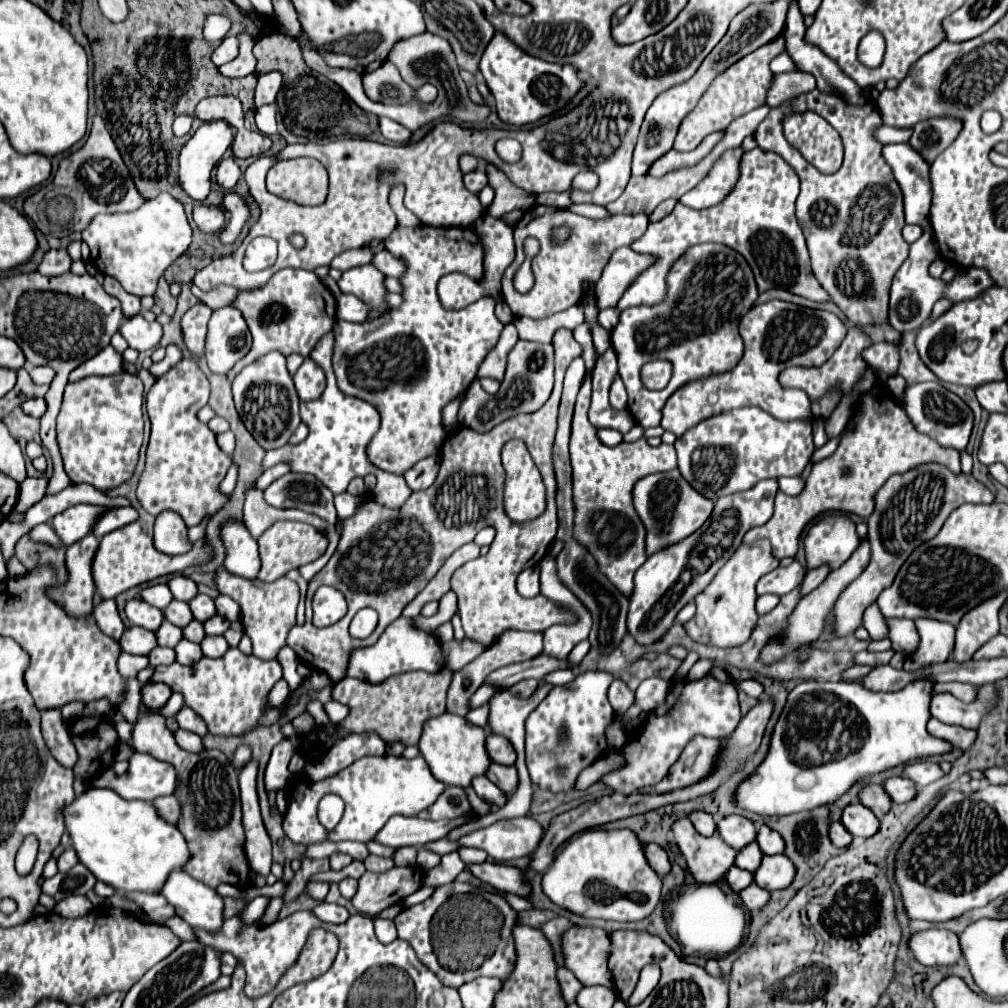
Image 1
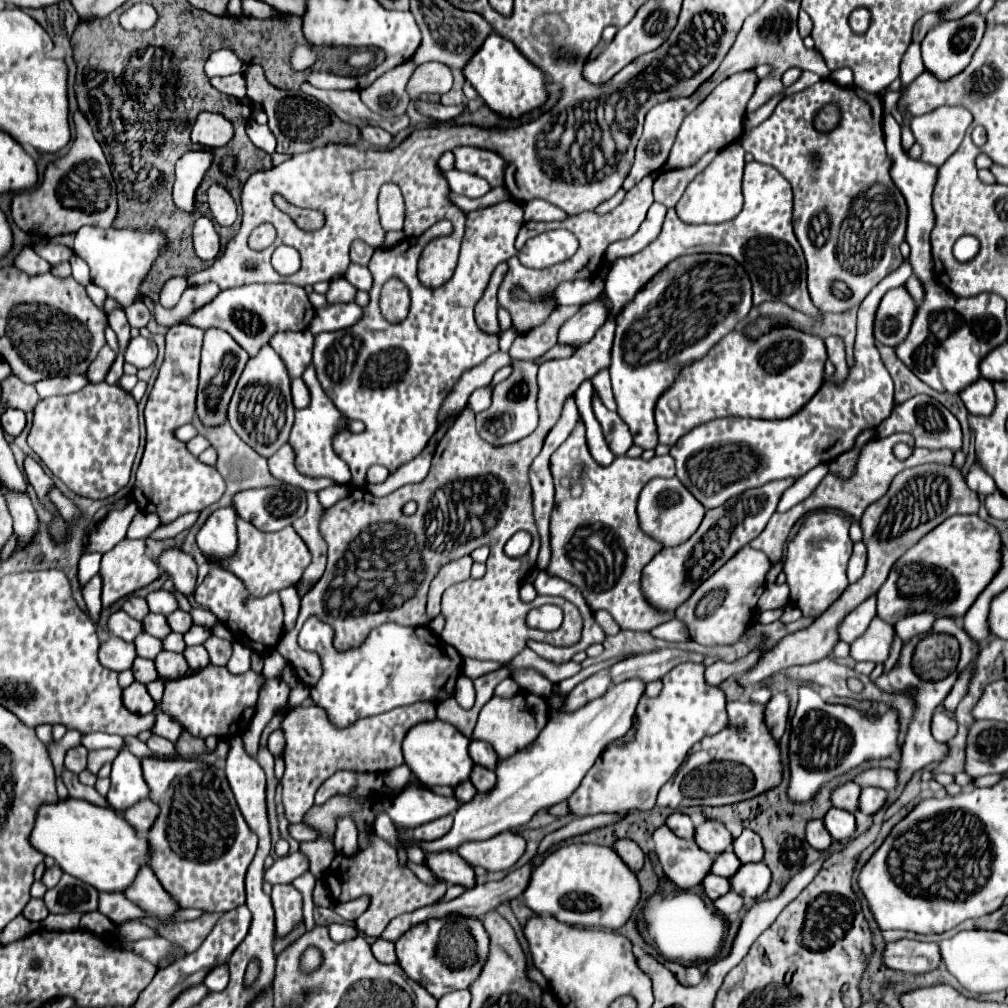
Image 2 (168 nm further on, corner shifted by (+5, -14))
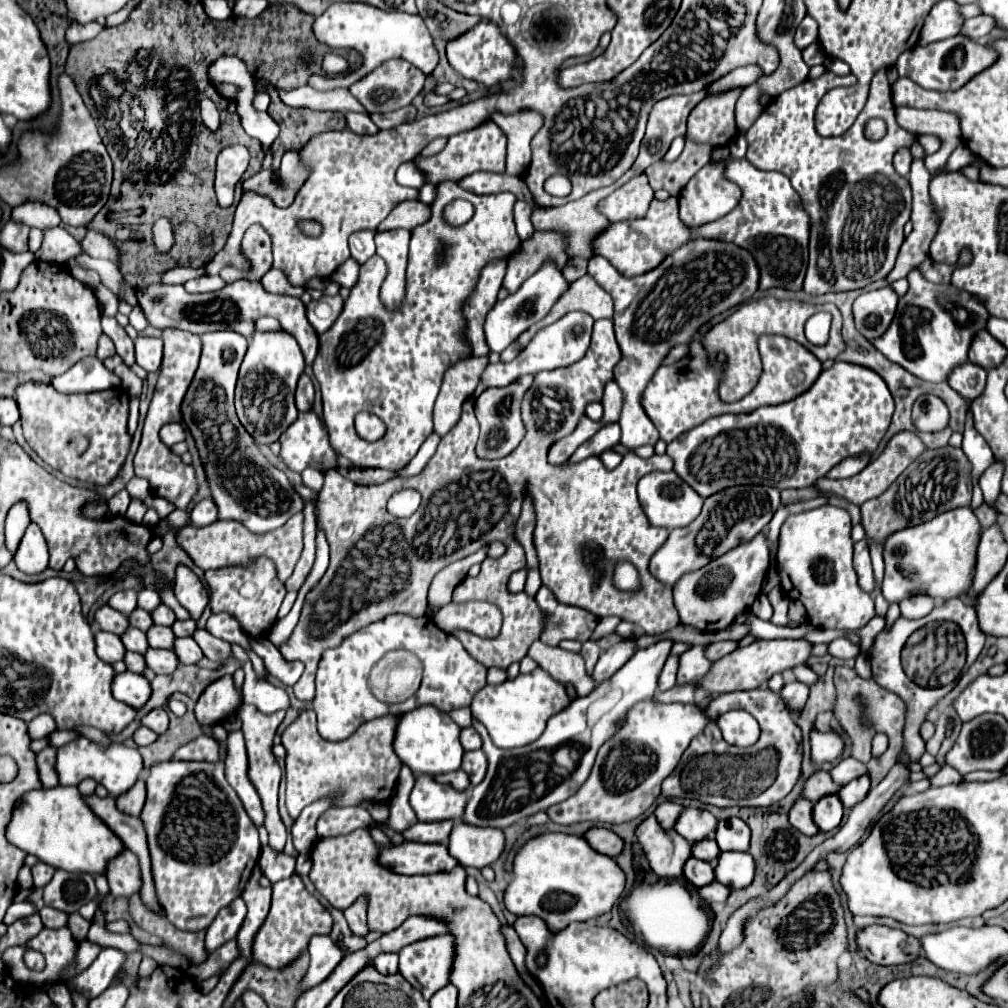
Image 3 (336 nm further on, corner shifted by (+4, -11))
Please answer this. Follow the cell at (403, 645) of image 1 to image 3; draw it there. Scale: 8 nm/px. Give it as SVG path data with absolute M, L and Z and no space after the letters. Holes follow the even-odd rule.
M388 615L368 627L352 633L336 649L330 649L322 655L318 673L316 673L316 697L312 707L318 715L318 733L326 741L342 741L356 731L368 719L384 715L402 715L420 705L434 705L444 713L450 713L460 707L468 707L476 691L486 685L486 667L468 655L462 643L442 629L436 627L430 615L410 617L410 615ZM388 649L412 649L424 665L424 685L416 697L404 701L404 705L384 705L368 693L368 669L384 655Z

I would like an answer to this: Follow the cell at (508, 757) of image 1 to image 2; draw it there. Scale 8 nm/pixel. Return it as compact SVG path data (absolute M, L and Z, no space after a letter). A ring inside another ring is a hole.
M473 740L469 752L471 752L471 758L473 758L475 764L479 764L479 766L483 766L483 768L489 768L489 770L495 770L495 768L497 768L499 758L497 758L495 750L491 748L491 744Z

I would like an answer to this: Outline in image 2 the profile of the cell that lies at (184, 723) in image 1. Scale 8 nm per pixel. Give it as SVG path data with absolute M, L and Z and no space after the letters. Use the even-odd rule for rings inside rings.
M157 712L157 722L155 722L155 728L153 728L153 734L163 736L163 738L167 738L171 742L177 742L181 738L181 734L183 734L183 728L175 718L171 718L171 716L163 714L163 712Z

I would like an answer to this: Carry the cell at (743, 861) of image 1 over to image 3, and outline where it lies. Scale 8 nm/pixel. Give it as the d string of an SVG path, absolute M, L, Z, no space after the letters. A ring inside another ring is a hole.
M710 837L692 845L692 857L708 861L710 865L716 865L716 853L720 853L720 849L718 849L716 841Z

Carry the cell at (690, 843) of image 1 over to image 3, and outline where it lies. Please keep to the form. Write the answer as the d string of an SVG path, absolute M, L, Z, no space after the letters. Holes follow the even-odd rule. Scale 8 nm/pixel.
M648 815L638 827L636 827L638 843L642 845L642 851L650 863L650 869L658 877L680 877L686 857L690 857L690 843L684 841L674 829L664 831L656 823L656 817Z

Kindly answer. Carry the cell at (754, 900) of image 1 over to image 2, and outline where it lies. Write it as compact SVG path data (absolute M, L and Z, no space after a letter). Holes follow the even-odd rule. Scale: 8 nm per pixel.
M729 892L727 896L721 896L719 900L715 900L715 906L717 906L717 910L721 912L721 914L725 914L725 916L729 916L729 914L739 914L741 912L741 908L743 908L743 898L739 896L739 894L735 894L735 892Z

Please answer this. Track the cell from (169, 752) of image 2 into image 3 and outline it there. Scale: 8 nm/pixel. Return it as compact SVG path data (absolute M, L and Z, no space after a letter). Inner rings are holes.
M140 725L140 727L134 731L132 739L134 739L134 743L136 743L136 745L150 745L150 743L154 743L154 741L158 739L158 735L156 735L156 733L152 733L148 727Z

